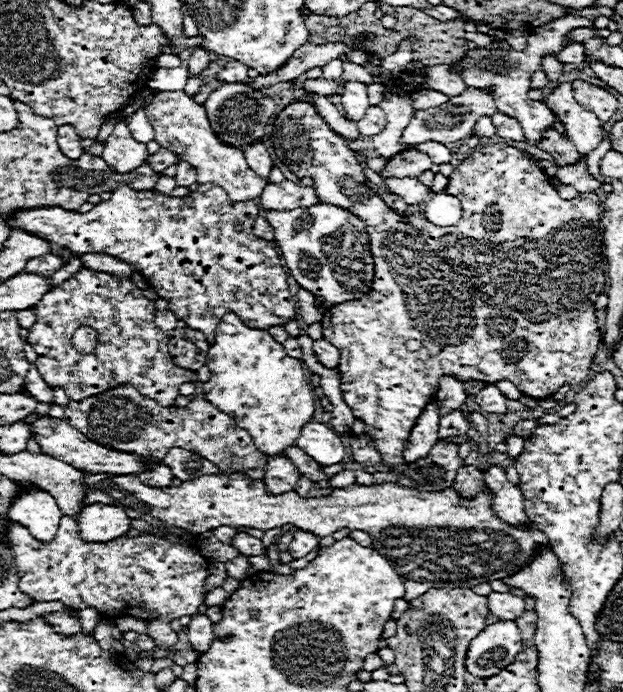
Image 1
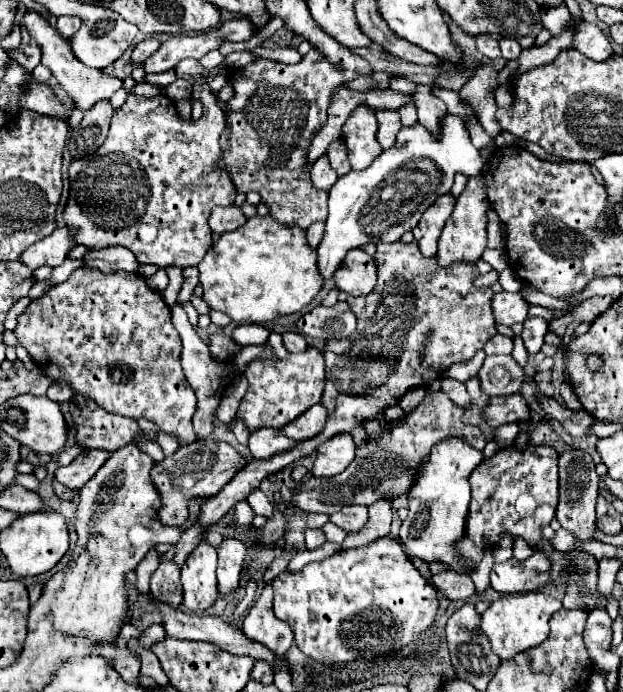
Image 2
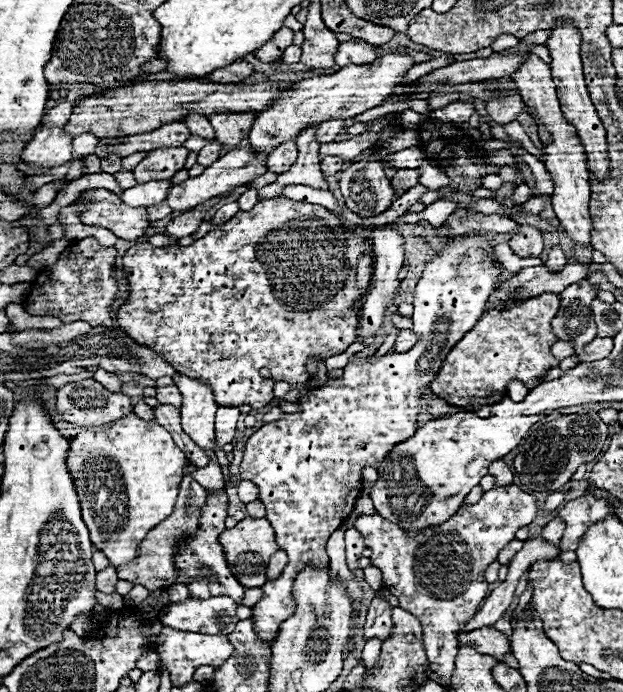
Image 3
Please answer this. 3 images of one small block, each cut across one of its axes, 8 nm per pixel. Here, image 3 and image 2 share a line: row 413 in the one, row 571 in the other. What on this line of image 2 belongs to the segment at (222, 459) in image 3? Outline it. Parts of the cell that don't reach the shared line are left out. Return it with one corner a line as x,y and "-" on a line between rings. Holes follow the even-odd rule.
198,544
182,566
184,608
190,612
208,610
216,598
216,548
210,544

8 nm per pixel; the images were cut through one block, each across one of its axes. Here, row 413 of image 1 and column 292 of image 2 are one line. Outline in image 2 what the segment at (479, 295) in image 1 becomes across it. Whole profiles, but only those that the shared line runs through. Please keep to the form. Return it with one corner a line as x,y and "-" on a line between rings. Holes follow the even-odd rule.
308,346
304,352
290,354
286,360
252,360
244,370
244,376
248,380
248,392
240,402
236,418
244,420
248,432
260,428
284,428
296,420
296,416
320,402
324,392
324,354
322,350

